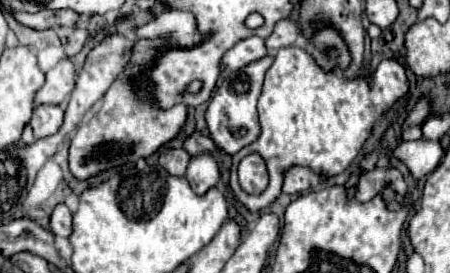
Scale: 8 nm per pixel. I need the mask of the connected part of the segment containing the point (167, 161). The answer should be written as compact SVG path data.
M164 149L164 153L158 157L158 163L172 175L184 175L190 155L184 149Z

